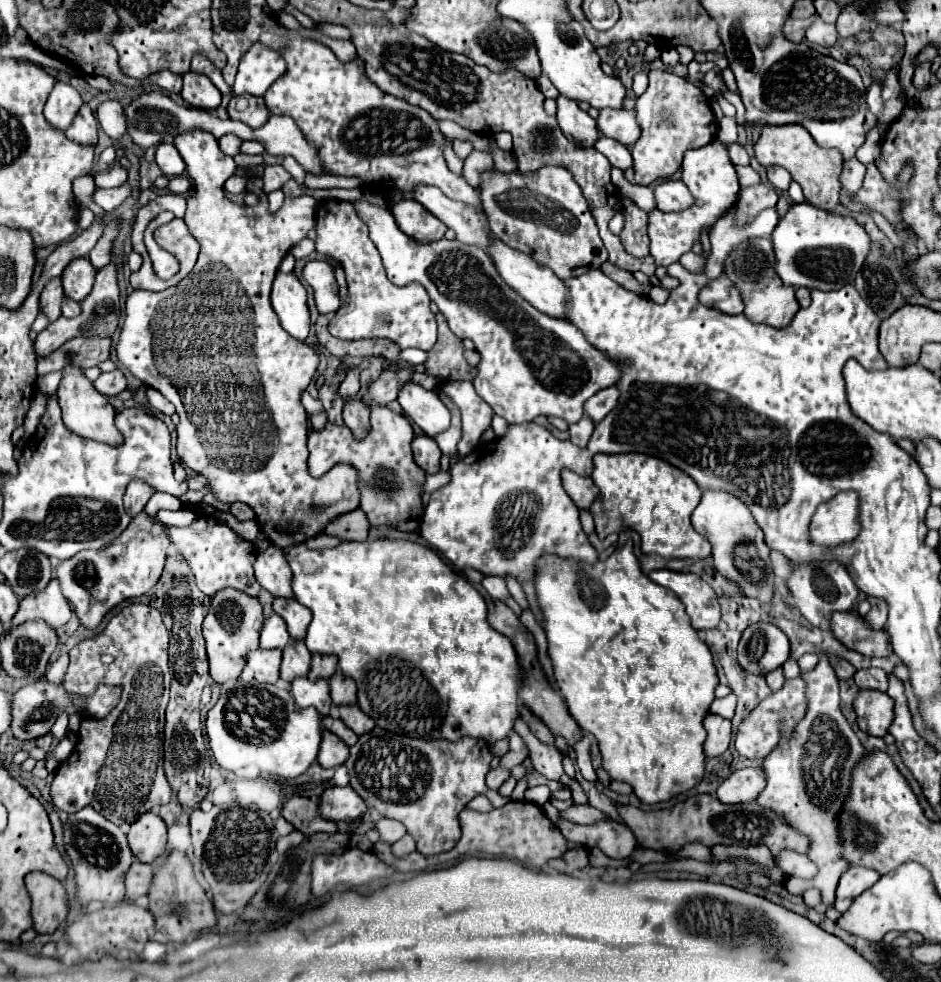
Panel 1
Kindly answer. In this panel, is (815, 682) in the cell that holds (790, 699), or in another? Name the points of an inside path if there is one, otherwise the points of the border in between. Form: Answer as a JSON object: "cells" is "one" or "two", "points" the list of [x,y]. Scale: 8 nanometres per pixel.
{"cells":"two","points":[[794,727],[795,721],[798,721],[799,717],[803,716],[804,710],[807,708],[806,685],[804,680],[799,677]]}

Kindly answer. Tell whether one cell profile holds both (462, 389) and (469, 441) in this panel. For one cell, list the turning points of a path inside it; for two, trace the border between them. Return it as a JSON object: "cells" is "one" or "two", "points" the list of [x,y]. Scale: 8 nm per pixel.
{"cells":"one","points":[[470,415]]}

